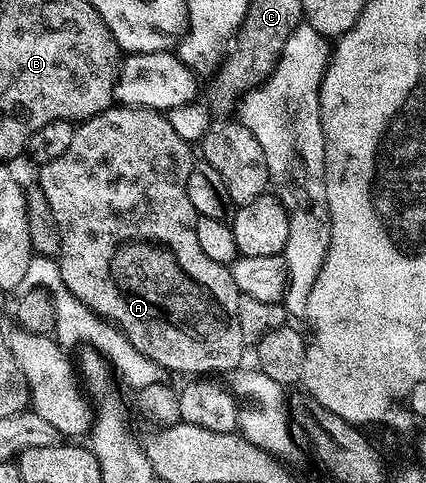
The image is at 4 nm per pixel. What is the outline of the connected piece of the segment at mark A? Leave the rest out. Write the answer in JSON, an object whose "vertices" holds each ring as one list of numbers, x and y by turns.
{"vertices":[[113,104,109,109,86,118,74,129,71,148,67,148,63,156,58,156,56,160,51,160,46,166,40,167,39,185,43,196,47,196,47,204,51,204,51,213,55,216,55,224,59,228,61,241,59,265,63,284,70,292,99,317,114,324,139,352,153,360,155,364,161,365,163,369,189,374,185,376,217,376,220,375,220,370,235,369,247,350,243,332,239,332,239,300,242,295,237,290,232,269,210,260,203,253,203,248,199,248,199,239,195,237,195,224,199,216,191,200,187,200,187,176,195,161,195,154,189,150,192,150,190,143,180,138,162,111,148,110,142,106]]}

